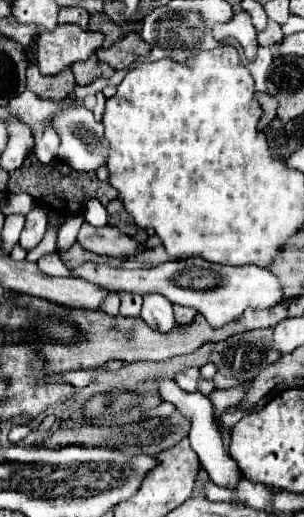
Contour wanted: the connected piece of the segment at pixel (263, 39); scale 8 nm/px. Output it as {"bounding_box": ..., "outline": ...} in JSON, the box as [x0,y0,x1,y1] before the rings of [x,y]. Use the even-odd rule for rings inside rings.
{"bounding_box":[258,20,284,46],"outline":[[[270,20],[268,26],[266,26],[266,30],[258,34],[258,44],[260,44],[260,46],[274,46],[274,44],[278,44],[282,38],[284,38],[284,34],[282,34],[282,30],[280,30],[280,24]]]}

